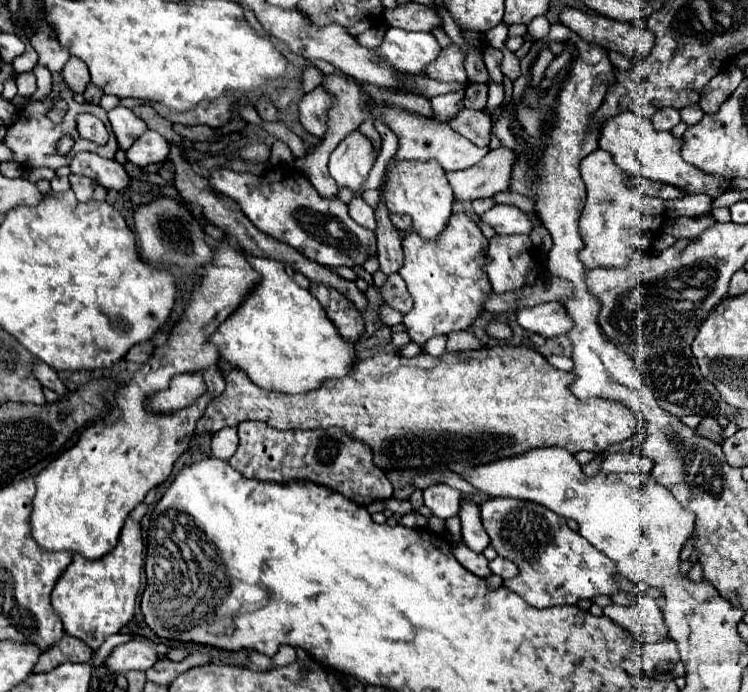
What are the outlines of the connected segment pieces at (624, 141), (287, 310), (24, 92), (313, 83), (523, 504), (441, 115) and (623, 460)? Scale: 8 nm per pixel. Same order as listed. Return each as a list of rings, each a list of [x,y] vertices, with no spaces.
[[[624,110],[624,112],[608,118],[600,130],[600,142],[598,142],[598,148],[610,152],[614,162],[630,176],[664,182],[664,184],[684,190],[686,194],[706,194],[712,200],[716,200],[720,194],[724,194],[726,190],[732,188],[732,180],[722,178],[718,174],[702,172],[696,166],[684,162],[684,158],[680,154],[682,146],[684,146],[682,138],[674,138],[670,132],[656,132],[652,128],[650,120],[640,118],[640,116],[632,114],[630,110]]]
[[[250,254],[246,258],[260,274],[260,282],[248,300],[210,338],[218,346],[220,356],[234,368],[246,372],[256,386],[280,394],[316,390],[326,380],[348,374],[356,364],[354,344],[340,338],[338,328],[320,302],[308,290],[302,290],[280,262],[252,258]]]
[[[24,72],[16,76],[16,86],[18,86],[18,96],[30,98],[36,90],[36,76],[34,72]]]
[[[310,66],[306,72],[304,72],[304,76],[302,76],[302,92],[310,92],[310,90],[314,90],[316,86],[320,86],[320,82],[322,82],[322,72],[316,68],[316,66]]]
[[[490,498],[480,506],[480,516],[486,534],[490,536],[492,548],[502,556],[512,560],[518,568],[520,574],[516,578],[506,580],[504,584],[520,594],[530,606],[534,608],[550,608],[550,606],[564,606],[564,604],[576,604],[582,598],[594,598],[594,596],[610,596],[618,592],[618,586],[614,582],[614,574],[618,572],[614,562],[600,554],[586,538],[582,538],[578,532],[572,532],[566,524],[564,518],[554,514],[552,510],[526,502],[526,500],[516,500],[516,498]]]
[[[456,91],[431,98],[434,120],[449,123],[449,121],[464,108],[464,97],[464,91]]]
[[[610,454],[602,462],[602,472],[638,472],[638,474],[650,474],[654,462],[646,458],[644,454]]]

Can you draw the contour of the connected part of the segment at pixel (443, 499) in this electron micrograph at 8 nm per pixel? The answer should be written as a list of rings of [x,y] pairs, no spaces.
[[[434,484],[424,488],[424,504],[434,512],[434,516],[446,520],[456,516],[460,510],[460,492],[446,484]]]

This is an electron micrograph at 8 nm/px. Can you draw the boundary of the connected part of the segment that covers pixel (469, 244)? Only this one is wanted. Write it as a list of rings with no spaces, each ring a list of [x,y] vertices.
[[[452,214],[440,236],[434,240],[422,240],[418,234],[410,234],[402,242],[404,266],[399,274],[404,276],[408,292],[414,298],[414,308],[404,316],[404,324],[412,342],[416,342],[424,354],[424,344],[432,336],[448,336],[450,332],[466,330],[480,314],[484,296],[492,290],[482,266],[486,264],[488,240],[480,232],[478,224],[466,214]]]

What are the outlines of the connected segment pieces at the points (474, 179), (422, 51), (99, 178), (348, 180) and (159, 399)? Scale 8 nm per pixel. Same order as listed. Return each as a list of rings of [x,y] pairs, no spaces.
[[[500,146],[496,150],[488,150],[488,154],[476,166],[458,172],[446,172],[446,176],[456,200],[490,198],[510,188],[514,164],[516,154]]]
[[[390,28],[378,48],[378,54],[386,56],[396,70],[424,74],[424,68],[438,58],[440,50],[440,44],[430,32],[406,32],[402,28]]]
[[[92,152],[76,154],[70,168],[72,168],[72,174],[88,176],[108,190],[126,190],[130,188],[130,182],[132,182],[132,178],[128,176],[122,164],[118,164],[116,160],[100,158],[98,154],[92,154]]]
[[[356,130],[348,134],[330,154],[330,176],[336,180],[338,186],[346,186],[352,192],[360,192],[360,186],[372,170],[374,160],[374,144],[360,130]]]
[[[178,374],[170,382],[170,388],[154,394],[146,406],[156,412],[170,412],[188,406],[196,396],[202,396],[202,374]]]

